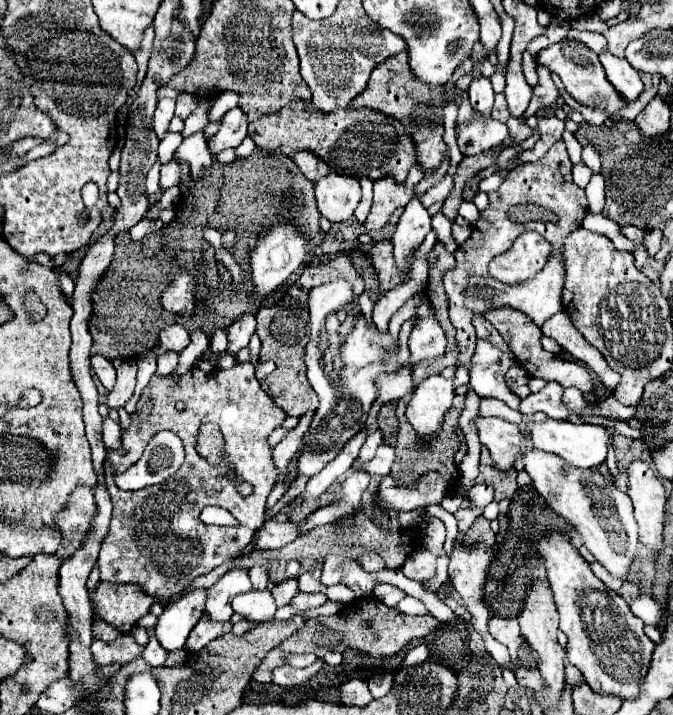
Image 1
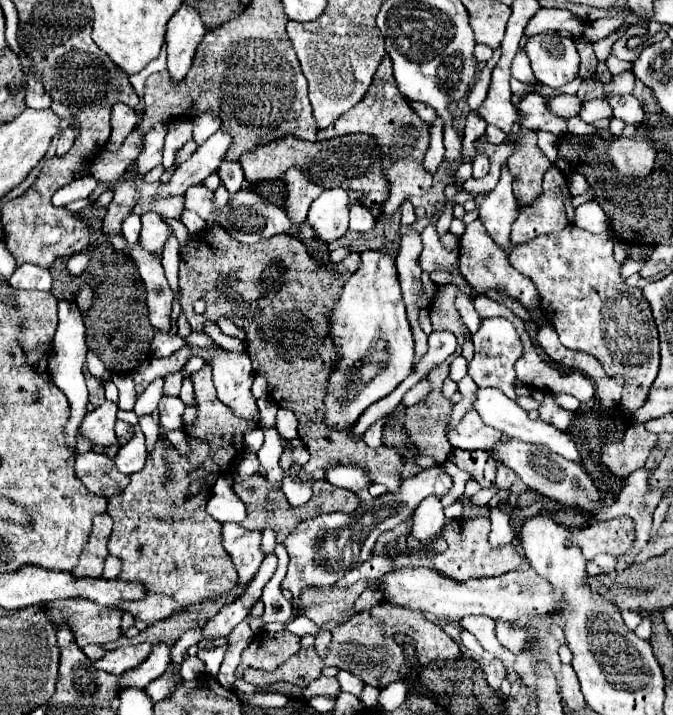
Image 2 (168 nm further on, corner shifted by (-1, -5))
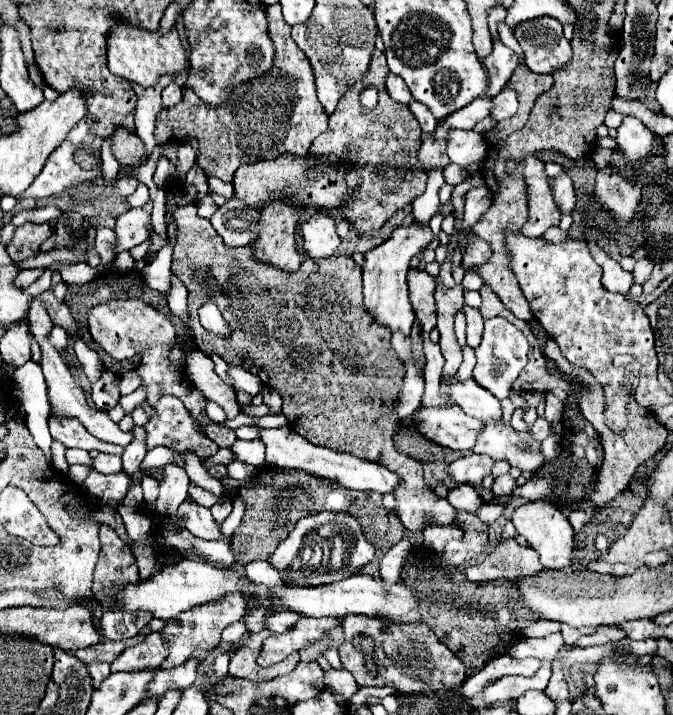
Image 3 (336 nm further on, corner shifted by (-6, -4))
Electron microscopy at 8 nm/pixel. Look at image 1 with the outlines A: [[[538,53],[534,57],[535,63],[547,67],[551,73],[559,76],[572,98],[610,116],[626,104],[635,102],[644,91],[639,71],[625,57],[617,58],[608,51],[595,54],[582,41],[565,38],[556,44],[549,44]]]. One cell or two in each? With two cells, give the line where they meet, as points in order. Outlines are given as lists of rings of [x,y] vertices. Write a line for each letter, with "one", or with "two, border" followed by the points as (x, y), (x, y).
A: two, border (598, 54), (597, 57), (606, 80), (626, 103)

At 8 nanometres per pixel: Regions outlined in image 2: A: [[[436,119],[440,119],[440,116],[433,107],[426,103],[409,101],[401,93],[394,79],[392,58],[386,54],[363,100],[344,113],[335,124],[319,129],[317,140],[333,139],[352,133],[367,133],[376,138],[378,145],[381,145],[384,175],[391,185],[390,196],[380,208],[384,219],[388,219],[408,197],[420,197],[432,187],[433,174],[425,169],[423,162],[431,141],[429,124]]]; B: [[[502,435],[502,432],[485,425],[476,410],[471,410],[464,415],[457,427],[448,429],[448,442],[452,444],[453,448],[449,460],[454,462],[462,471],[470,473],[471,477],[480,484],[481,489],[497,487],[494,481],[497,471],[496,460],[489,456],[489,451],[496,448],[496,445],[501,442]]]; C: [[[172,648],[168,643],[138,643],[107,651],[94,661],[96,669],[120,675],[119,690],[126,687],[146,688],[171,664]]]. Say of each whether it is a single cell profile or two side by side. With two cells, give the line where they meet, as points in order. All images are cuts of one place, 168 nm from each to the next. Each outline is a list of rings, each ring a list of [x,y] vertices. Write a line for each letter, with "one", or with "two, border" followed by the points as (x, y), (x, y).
A: two, border (409, 101), (408, 103), (414, 111), (428, 124)
B: two, border (453, 448), (480, 449), (488, 452)
C: two, border (151, 646), (142, 662), (120, 675)

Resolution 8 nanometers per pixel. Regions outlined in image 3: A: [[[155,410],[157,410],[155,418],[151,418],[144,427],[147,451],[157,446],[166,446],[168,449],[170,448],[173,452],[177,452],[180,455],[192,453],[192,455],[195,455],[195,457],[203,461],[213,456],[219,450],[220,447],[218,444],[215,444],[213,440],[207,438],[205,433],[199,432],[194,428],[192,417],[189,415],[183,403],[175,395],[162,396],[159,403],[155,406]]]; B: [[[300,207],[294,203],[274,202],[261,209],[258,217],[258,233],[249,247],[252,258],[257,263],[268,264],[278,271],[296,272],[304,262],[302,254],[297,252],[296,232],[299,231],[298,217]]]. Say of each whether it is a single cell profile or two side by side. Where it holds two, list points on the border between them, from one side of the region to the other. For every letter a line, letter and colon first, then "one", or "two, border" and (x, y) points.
A: one
B: one

